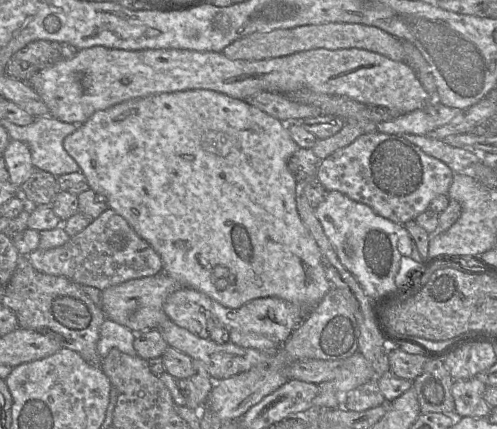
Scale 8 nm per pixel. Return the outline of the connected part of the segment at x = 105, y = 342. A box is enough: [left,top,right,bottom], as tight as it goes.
[97,318,137,358]

